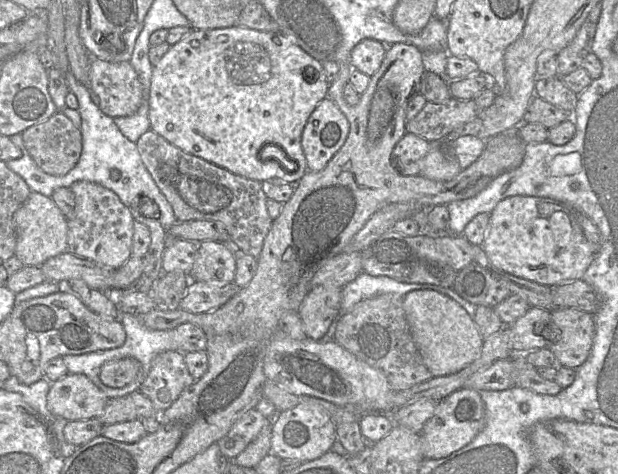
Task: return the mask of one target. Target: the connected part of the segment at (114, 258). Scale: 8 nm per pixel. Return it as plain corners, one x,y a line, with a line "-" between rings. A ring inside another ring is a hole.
76,181
70,190
75,198
75,214
67,220
67,251
100,266
118,269
130,257
134,218
119,197
102,185
89,181

